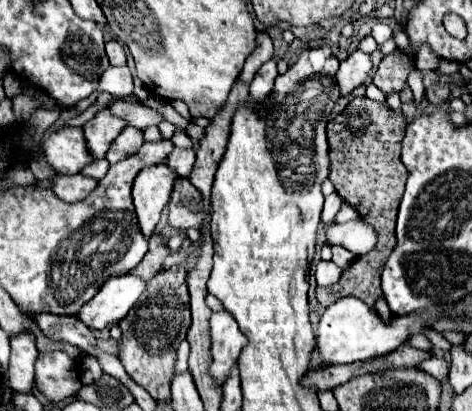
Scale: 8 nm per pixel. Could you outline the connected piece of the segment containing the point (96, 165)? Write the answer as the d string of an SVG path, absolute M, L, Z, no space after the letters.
M103 158L103 160L93 160L93 162L91 162L91 166L83 168L81 172L83 172L85 176L91 176L91 178L101 180L101 178L107 174L107 170L109 170L109 162Z

